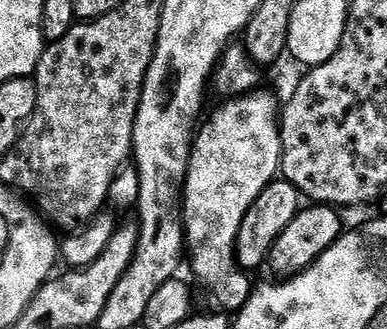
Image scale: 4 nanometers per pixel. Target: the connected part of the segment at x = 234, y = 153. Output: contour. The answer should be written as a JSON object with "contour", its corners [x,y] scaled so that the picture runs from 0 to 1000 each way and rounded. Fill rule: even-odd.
{"contour":[[[765,246],[713,255],[708,277],[721,307],[680,271],[592,298],[504,407],[470,614],[486,805],[491,799],[499,830],[548,875],[568,933],[589,951],[625,945],[656,875],[654,854],[618,818],[607,751],[641,635],[726,517],[729,313],[752,304],[770,267]]]}

